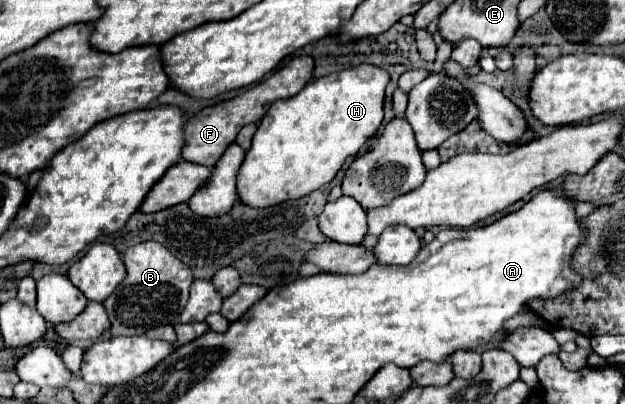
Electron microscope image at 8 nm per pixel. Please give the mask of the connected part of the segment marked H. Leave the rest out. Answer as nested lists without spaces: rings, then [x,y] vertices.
[[[361,63],[335,75],[313,79],[295,97],[275,101],[261,119],[253,137],[253,145],[247,151],[243,169],[239,171],[237,187],[241,201],[251,207],[269,207],[287,199],[305,197],[307,193],[327,185],[343,167],[345,159],[355,157],[359,149],[367,143],[367,139],[373,137],[383,123],[383,99],[389,81],[391,75],[383,67]]]

